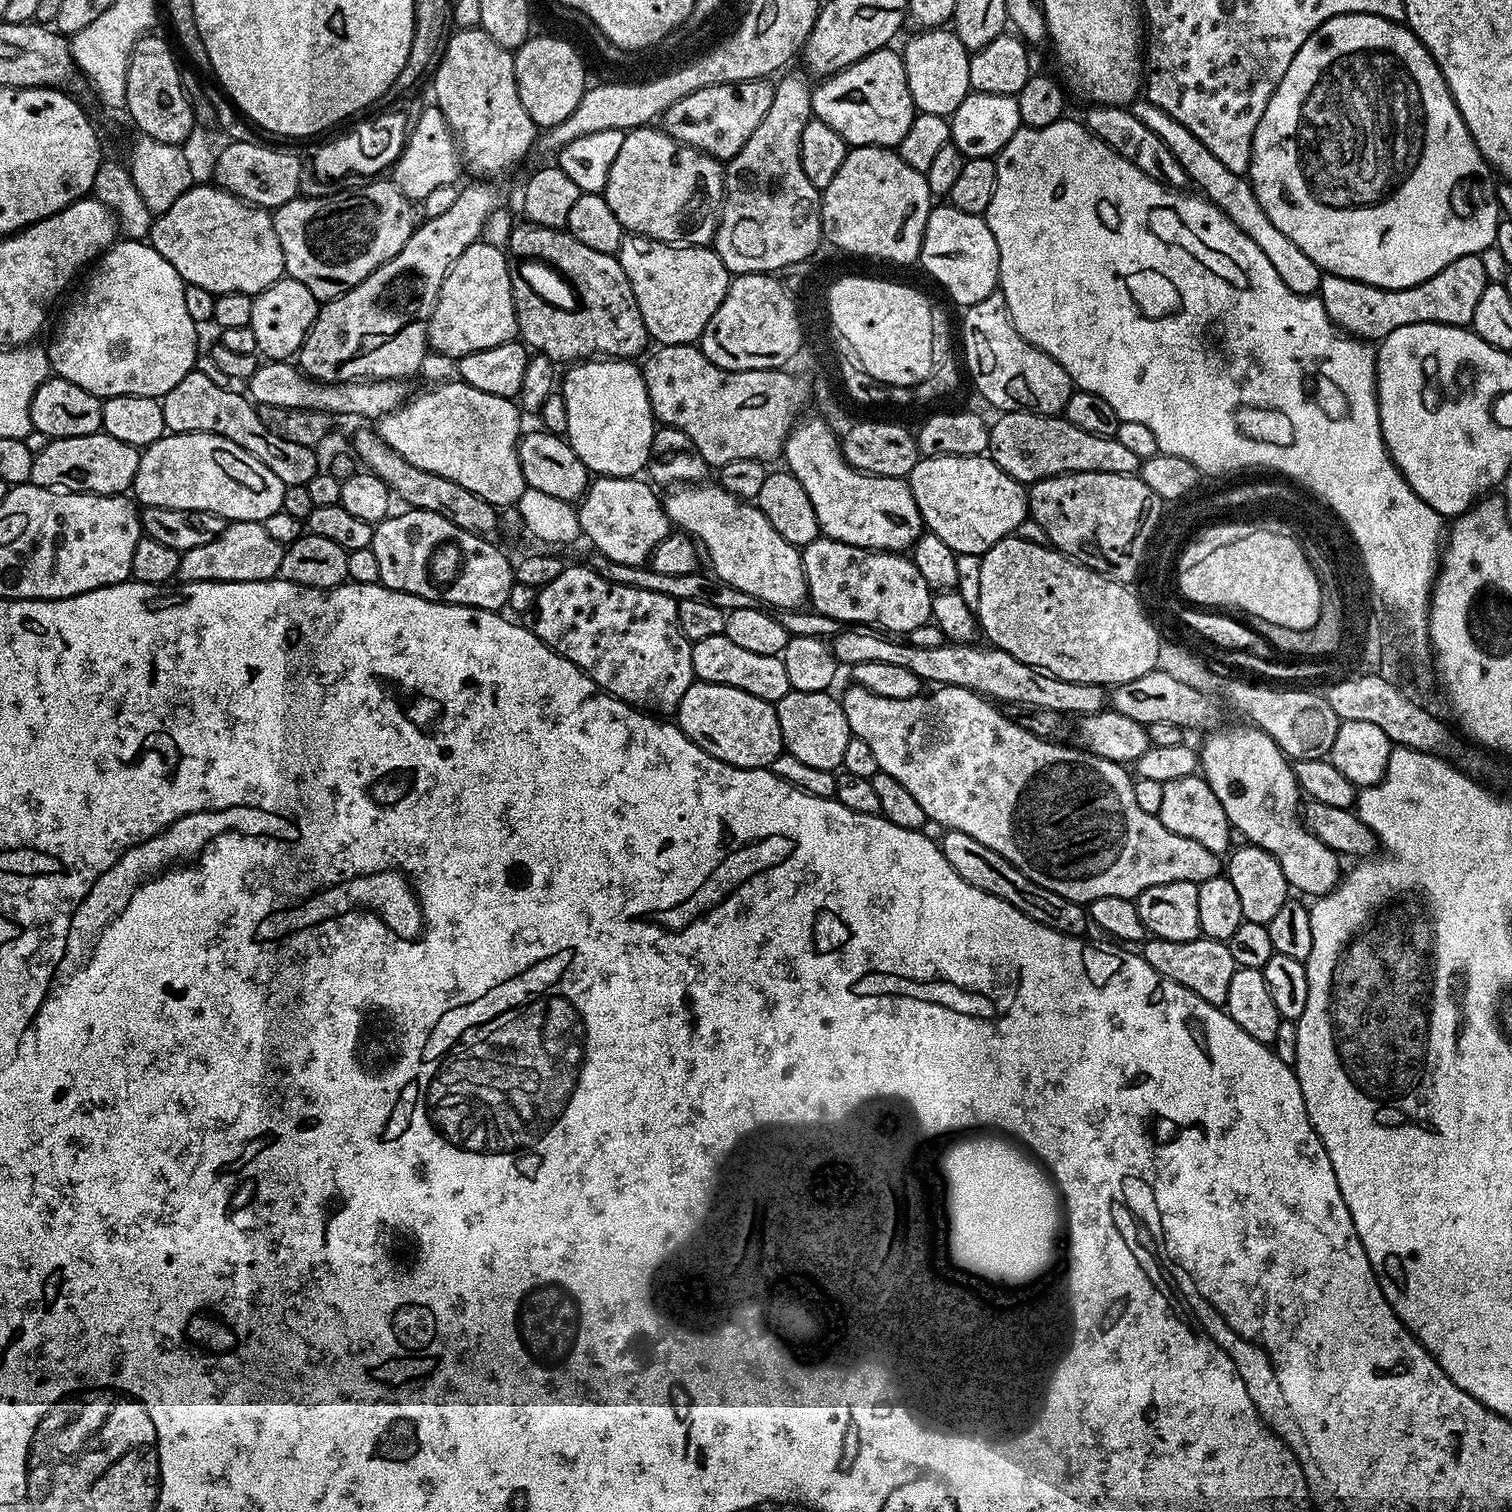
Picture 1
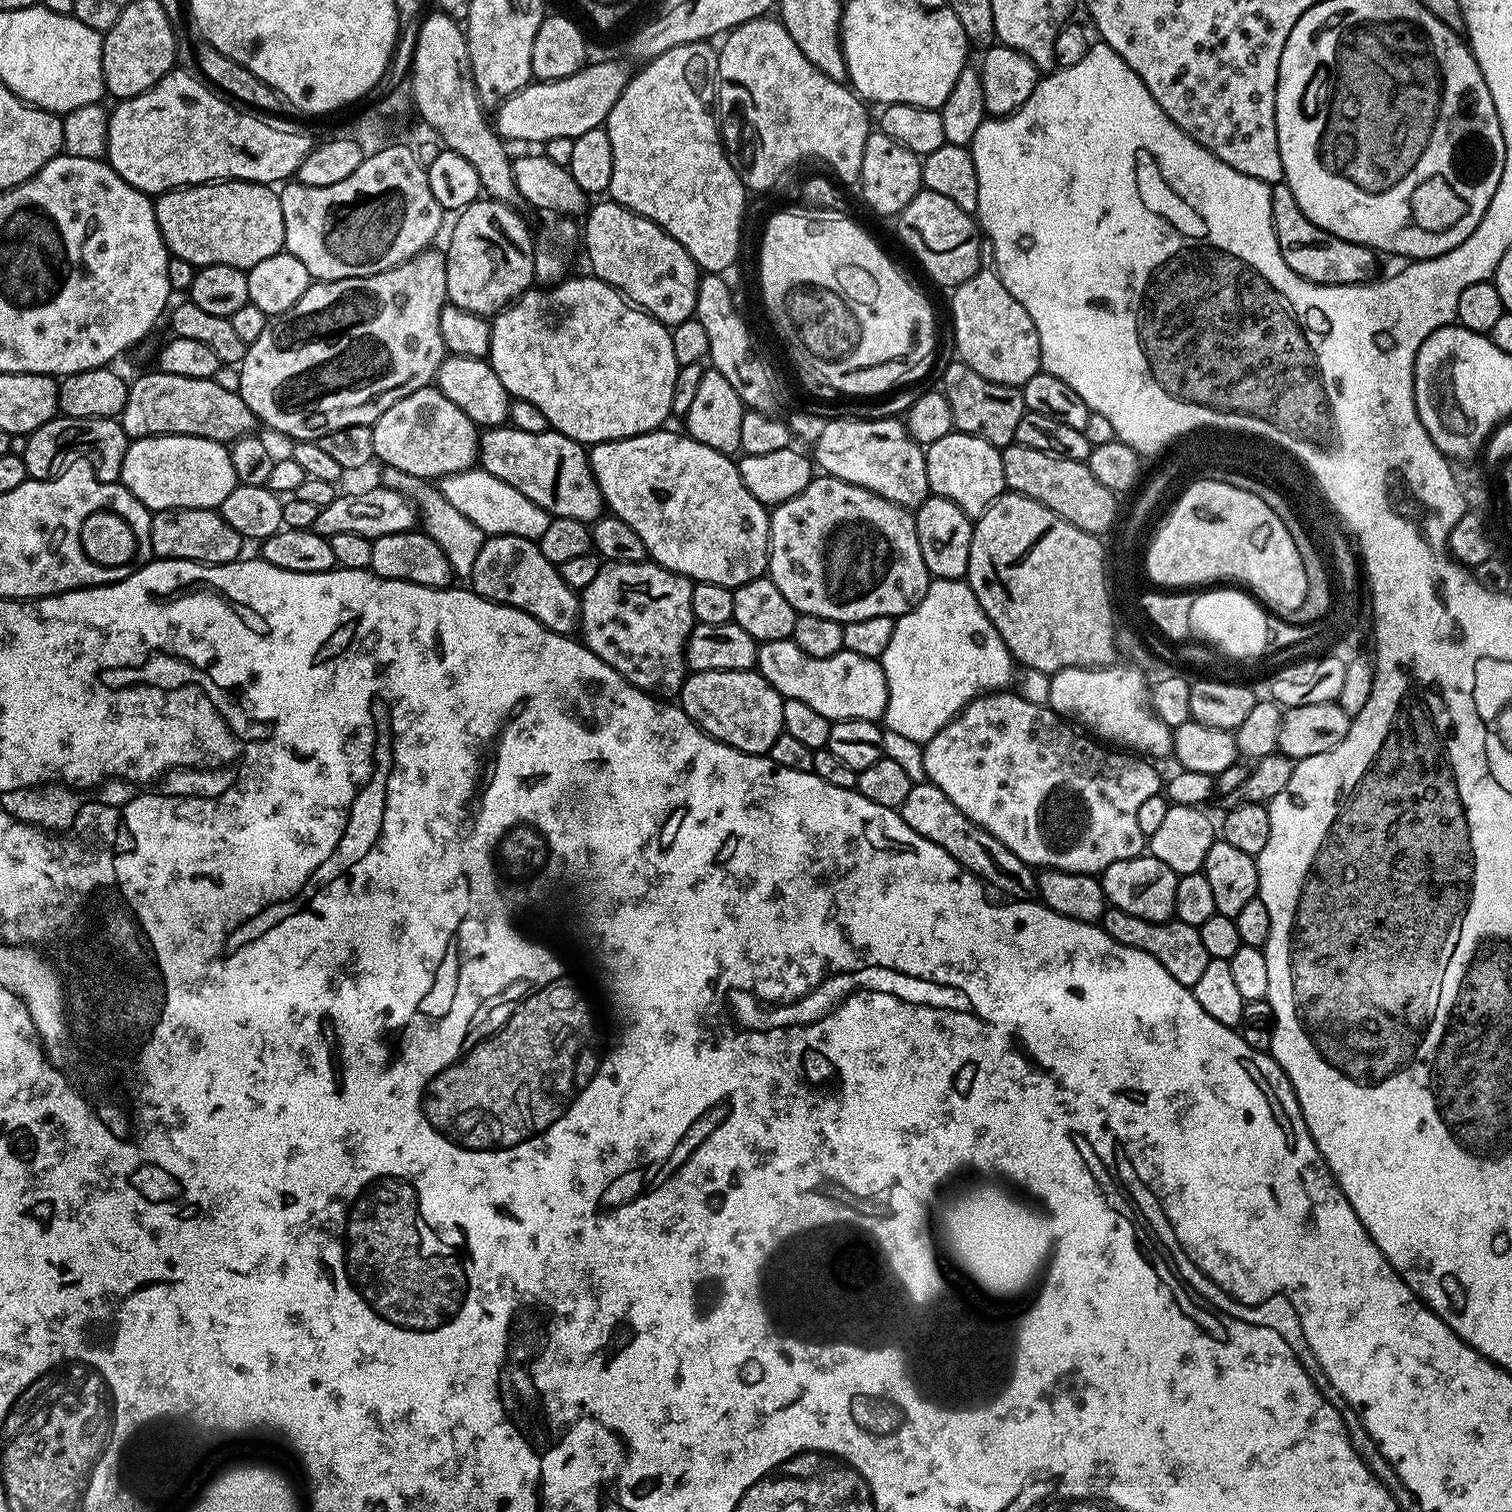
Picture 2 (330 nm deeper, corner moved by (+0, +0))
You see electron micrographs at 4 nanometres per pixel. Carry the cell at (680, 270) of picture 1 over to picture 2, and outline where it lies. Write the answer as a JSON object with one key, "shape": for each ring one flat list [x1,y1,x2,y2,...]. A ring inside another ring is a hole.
{"shape":[[604,198,601,204,587,209,588,221,582,224,582,244,588,251,588,264,591,275,597,280,606,282,616,289,625,300,635,307,645,311,665,326,675,326,693,319,696,315,698,302,698,286,702,275,701,269,696,267,694,258,670,234,666,234,653,220,623,208,611,198]]}

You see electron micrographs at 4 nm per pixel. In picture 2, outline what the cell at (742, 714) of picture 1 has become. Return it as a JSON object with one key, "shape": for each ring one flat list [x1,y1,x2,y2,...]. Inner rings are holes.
{"shape":[[755,670,692,672,685,679,678,697,679,707,703,732,755,756,765,755,784,731,784,701,780,692]]}

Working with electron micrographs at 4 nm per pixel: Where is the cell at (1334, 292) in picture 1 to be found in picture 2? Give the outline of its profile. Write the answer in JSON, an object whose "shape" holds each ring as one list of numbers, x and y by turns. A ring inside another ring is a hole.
{"shape":[[1286,183,1271,185,1272,190,1272,229,1278,238,1278,250,1294,270,1302,278,1315,284,1367,284,1377,275,1377,253,1365,244,1346,242,1310,222,1306,214,1294,202,1294,190]]}

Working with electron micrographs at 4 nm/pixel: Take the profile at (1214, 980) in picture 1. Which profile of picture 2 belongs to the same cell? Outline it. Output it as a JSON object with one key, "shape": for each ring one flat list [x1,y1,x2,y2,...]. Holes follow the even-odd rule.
{"shape":[[1109,907,1104,914,1102,927,1106,934,1110,934,1110,938,1114,938,1114,942,1122,942,1122,946,1134,946,1134,950,1142,950,1162,962,1168,973,1187,988,1198,982,1210,959,1206,954,1206,946,1202,946,1200,930,1175,918,1159,924,1138,918,1138,914,1126,914,1126,910]]}

